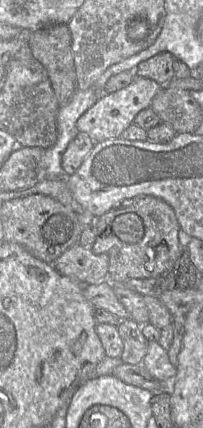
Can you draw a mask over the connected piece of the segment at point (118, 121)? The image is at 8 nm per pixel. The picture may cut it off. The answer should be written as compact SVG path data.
M136 77L123 89L113 93L103 93L97 102L90 107L76 122L79 133L90 137L94 143L120 138L121 133L133 124L136 115L151 106L154 96L165 85L144 77Z

